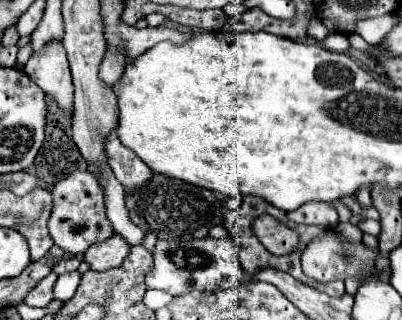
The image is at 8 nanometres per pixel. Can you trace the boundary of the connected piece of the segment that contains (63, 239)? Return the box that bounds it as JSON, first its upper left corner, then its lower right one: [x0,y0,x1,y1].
[49,171,113,255]

